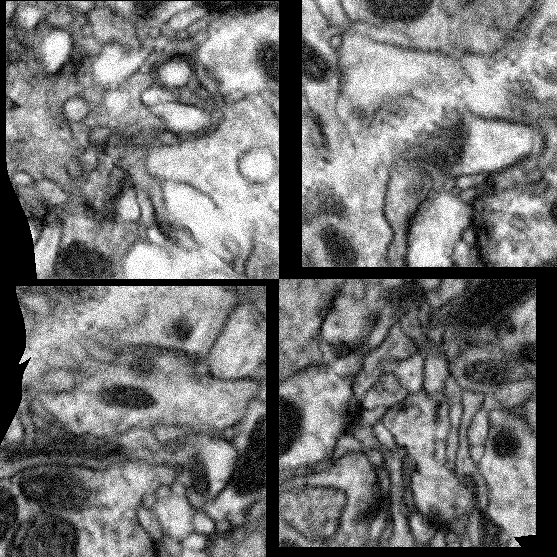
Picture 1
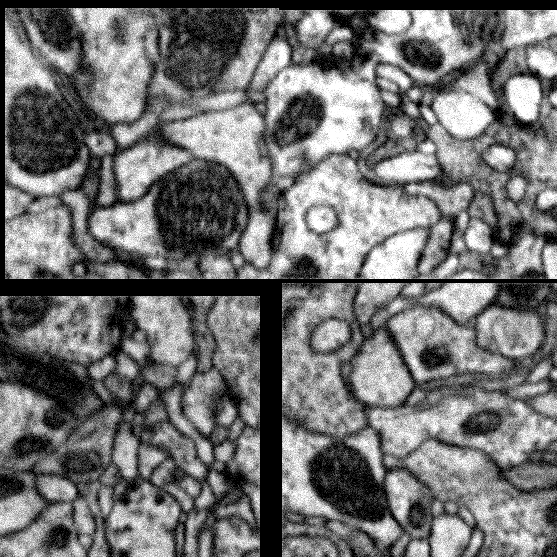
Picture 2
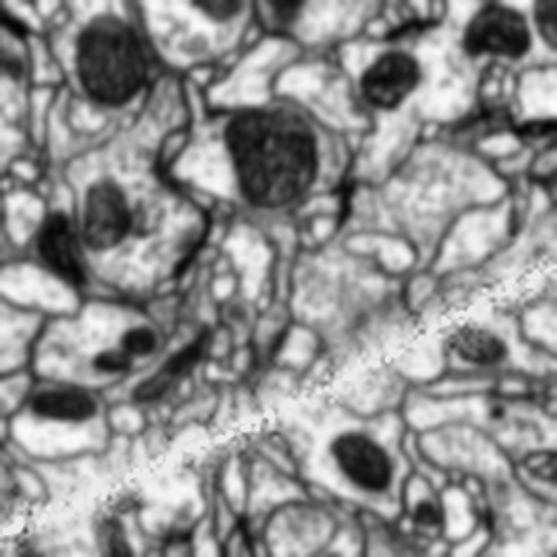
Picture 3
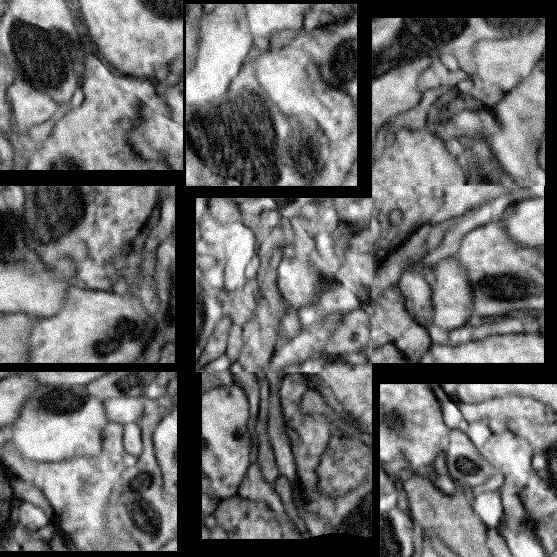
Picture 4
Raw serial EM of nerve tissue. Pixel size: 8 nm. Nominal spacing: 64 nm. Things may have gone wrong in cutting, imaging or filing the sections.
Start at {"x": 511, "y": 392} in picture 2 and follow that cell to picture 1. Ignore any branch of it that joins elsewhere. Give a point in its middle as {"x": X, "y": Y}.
{"x": 61, "y": 360}

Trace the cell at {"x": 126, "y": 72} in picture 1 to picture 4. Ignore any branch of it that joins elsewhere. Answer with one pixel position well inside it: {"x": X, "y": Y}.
{"x": 503, "y": 63}

